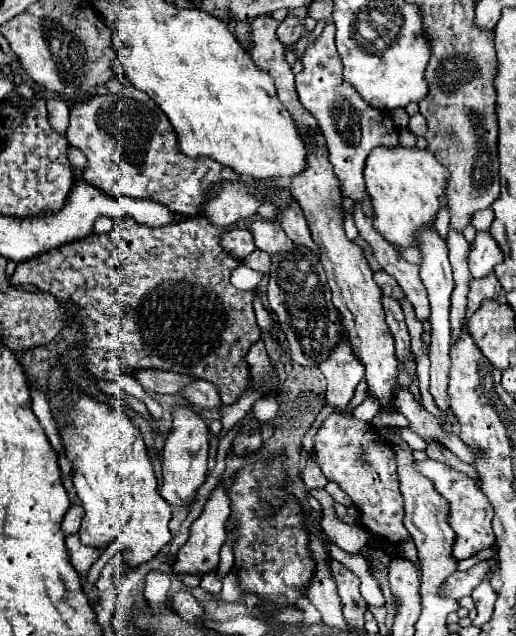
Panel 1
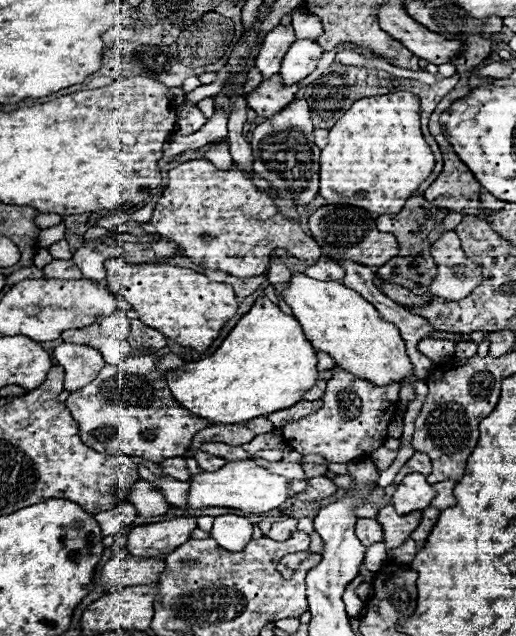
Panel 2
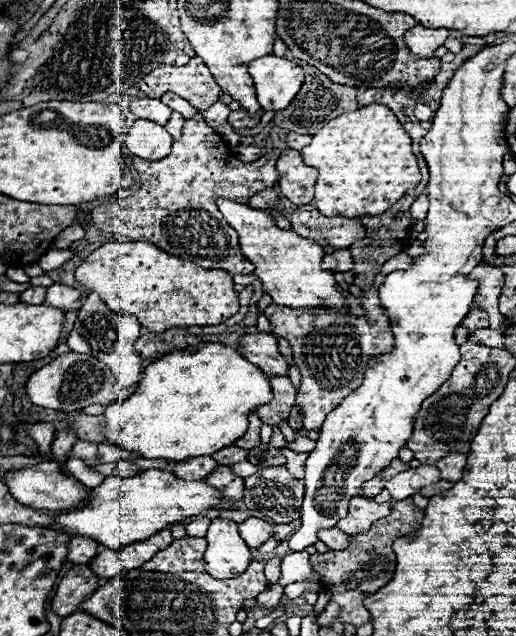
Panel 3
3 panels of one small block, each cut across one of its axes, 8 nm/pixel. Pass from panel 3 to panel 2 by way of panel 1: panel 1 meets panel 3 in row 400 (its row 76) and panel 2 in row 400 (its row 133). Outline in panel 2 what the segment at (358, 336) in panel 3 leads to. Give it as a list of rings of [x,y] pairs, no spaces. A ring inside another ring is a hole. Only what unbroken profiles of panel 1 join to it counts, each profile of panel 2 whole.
[[[340,366],[332,368],[332,378],[328,380],[328,388],[322,396],[324,406],[292,424],[282,428],[282,436],[286,438],[286,446],[308,456],[320,454],[328,462],[348,464],[350,460],[366,458],[370,452],[380,448],[386,440],[386,426],[392,422],[394,408],[398,402],[400,384],[392,382],[388,386],[376,386],[368,380],[362,380]]]

